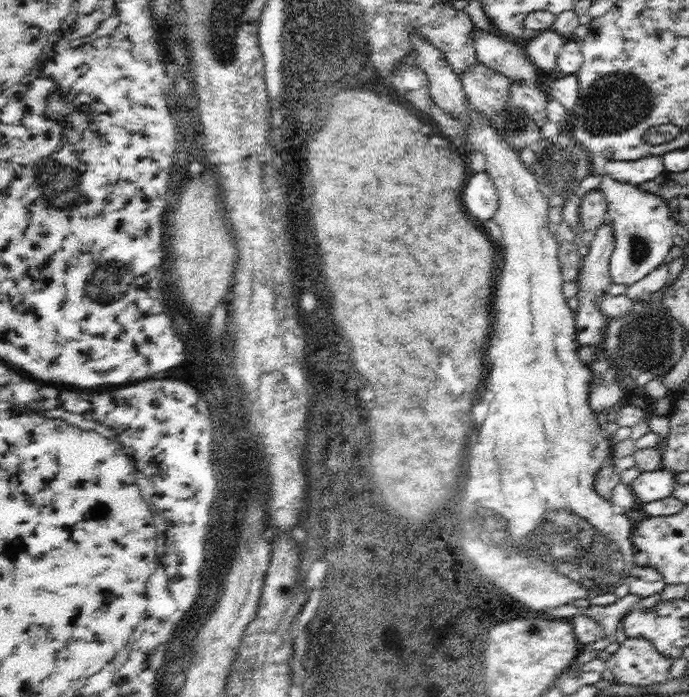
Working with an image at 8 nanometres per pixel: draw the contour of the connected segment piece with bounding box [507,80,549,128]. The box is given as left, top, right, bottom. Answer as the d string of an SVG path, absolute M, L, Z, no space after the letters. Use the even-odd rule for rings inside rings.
M511 80L509 86L509 102L515 108L525 110L541 128L549 118L547 118L547 98L543 92L539 92L533 84L525 84L523 80Z

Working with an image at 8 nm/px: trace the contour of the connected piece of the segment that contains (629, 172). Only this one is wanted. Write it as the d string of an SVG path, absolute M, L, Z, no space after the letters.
M645 156L639 160L609 160L605 172L623 184L645 184L665 172L661 156Z

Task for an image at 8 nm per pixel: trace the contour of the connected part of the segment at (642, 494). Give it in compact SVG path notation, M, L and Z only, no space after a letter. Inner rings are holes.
M659 468L655 472L643 472L643 474L639 474L631 482L631 488L633 488L633 494L637 496L637 500L643 502L643 504L647 504L647 502L669 498L671 492L673 492L671 482L673 482L671 474L663 472Z

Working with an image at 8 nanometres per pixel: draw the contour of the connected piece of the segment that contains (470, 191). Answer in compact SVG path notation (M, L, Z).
M487 172L469 176L463 188L463 206L471 216L475 216L481 222L493 218L499 200L497 200L497 188L493 180L487 176Z

